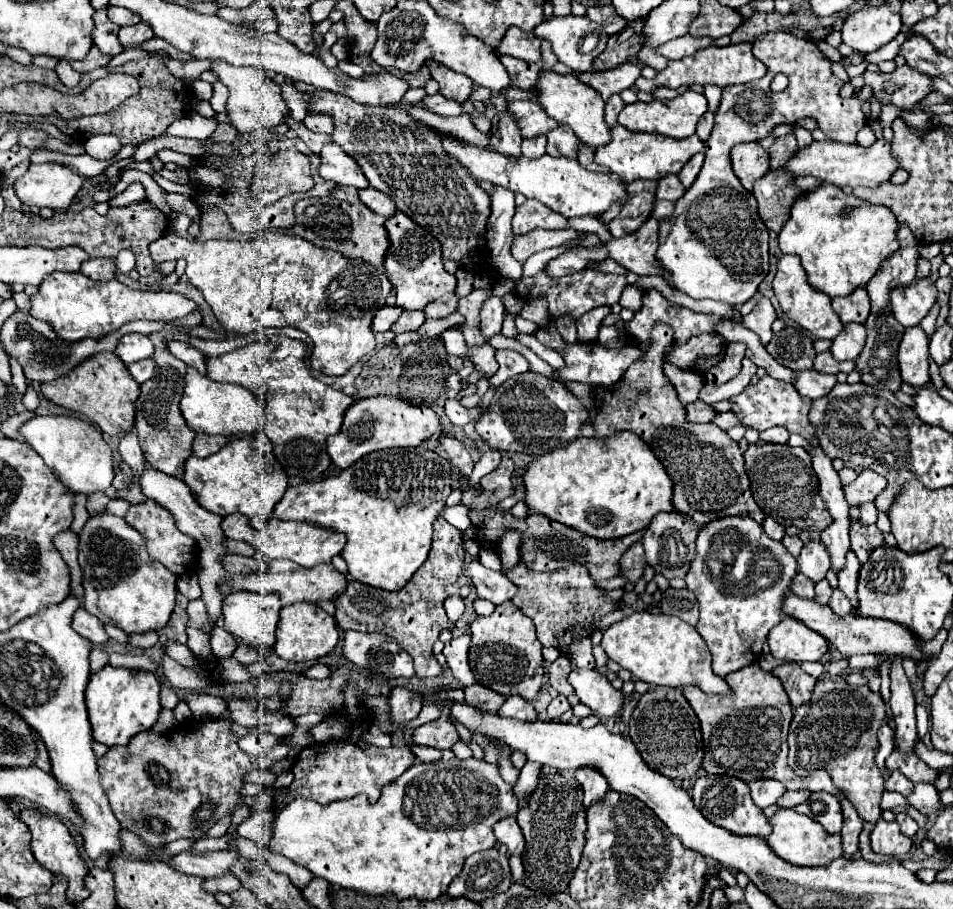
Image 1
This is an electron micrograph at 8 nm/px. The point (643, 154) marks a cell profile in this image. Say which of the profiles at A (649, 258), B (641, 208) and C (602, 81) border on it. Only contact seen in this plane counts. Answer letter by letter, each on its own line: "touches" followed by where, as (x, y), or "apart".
A: apart
B: touches (642, 179)
C: apart

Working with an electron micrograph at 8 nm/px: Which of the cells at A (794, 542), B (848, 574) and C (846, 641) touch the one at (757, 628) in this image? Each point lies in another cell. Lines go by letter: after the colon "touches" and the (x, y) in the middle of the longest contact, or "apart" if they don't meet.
A: touches (786, 551)
B: apart
C: touches (781, 602)

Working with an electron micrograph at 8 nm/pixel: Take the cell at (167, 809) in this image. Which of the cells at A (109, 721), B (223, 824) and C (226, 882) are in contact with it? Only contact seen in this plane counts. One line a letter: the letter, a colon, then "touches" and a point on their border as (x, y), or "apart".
A: touches (130, 737)
B: touches (216, 821)
C: apart

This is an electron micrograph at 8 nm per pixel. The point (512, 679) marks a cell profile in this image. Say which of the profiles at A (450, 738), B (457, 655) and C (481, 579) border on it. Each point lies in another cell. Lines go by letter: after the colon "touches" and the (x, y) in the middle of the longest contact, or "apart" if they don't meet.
A: apart
B: touches (468, 660)
C: touches (504, 602)

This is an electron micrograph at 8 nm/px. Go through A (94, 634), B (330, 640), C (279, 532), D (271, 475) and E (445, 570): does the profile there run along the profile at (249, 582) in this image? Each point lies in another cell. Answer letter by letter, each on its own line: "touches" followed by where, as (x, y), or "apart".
A: apart
B: touches (300, 601)
C: touches (297, 563)
D: apart
E: touches (345, 590)

